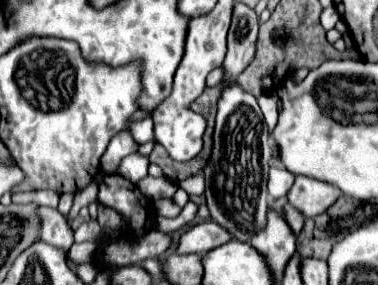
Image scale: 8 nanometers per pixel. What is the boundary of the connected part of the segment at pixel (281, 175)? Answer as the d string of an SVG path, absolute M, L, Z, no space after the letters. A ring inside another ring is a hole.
M273 166L271 172L269 172L269 194L273 198L287 196L293 182L295 182L295 176L291 172L287 172L287 168Z

